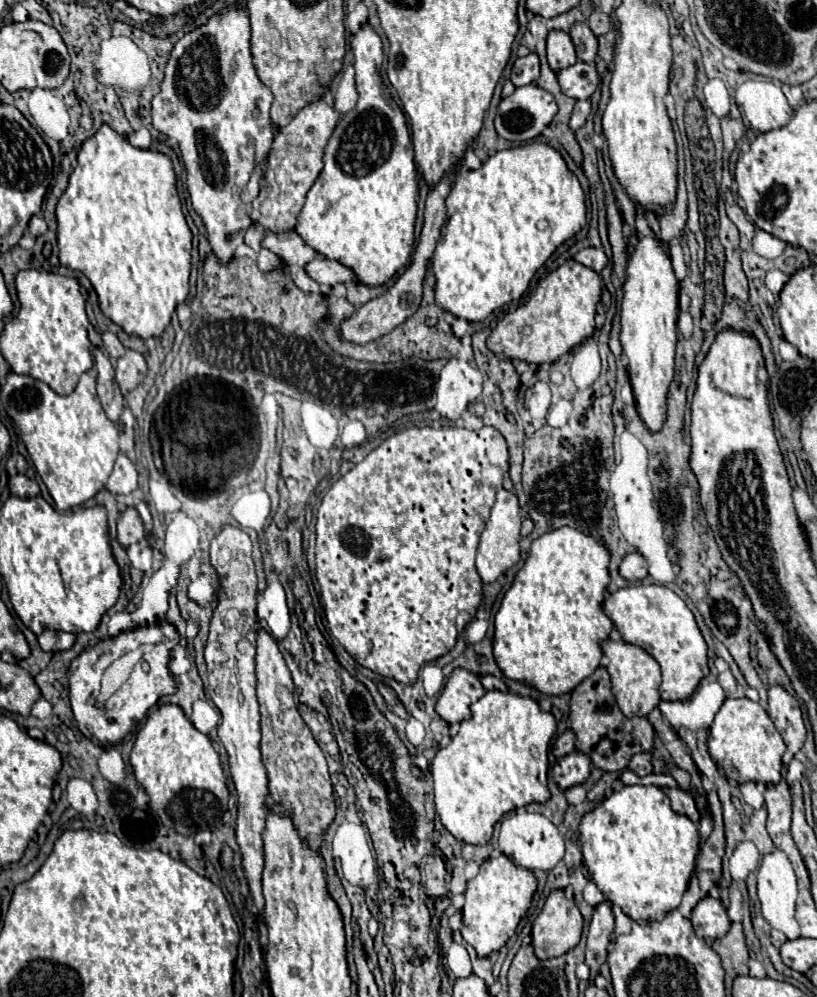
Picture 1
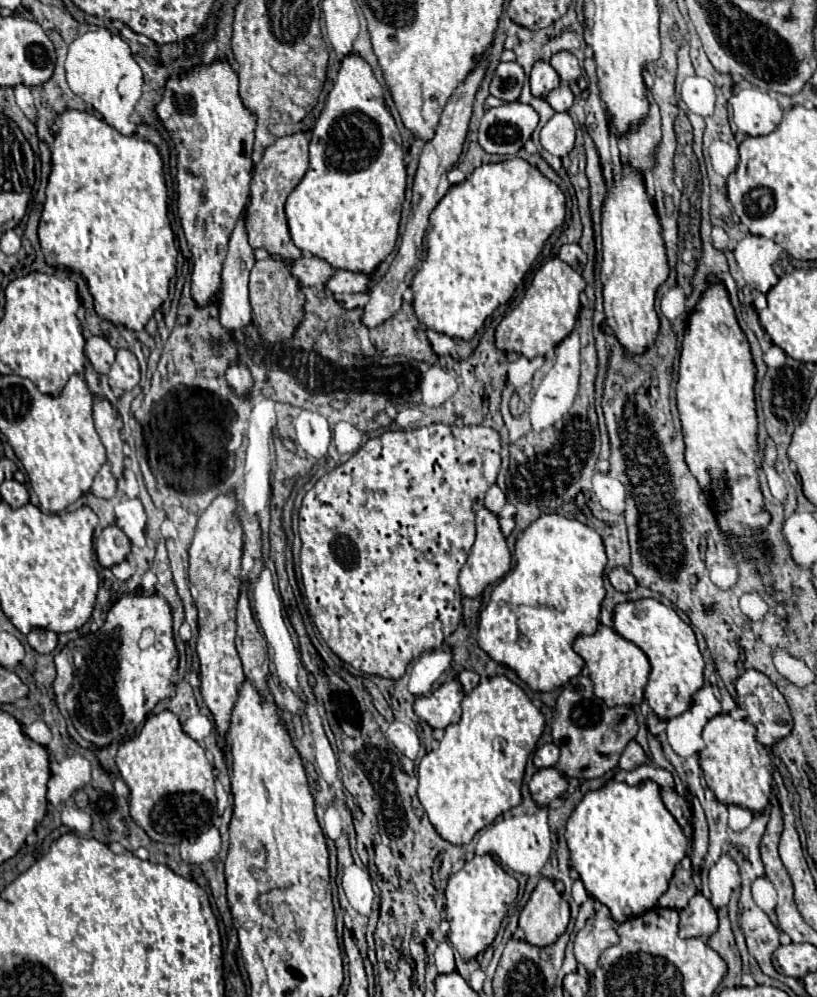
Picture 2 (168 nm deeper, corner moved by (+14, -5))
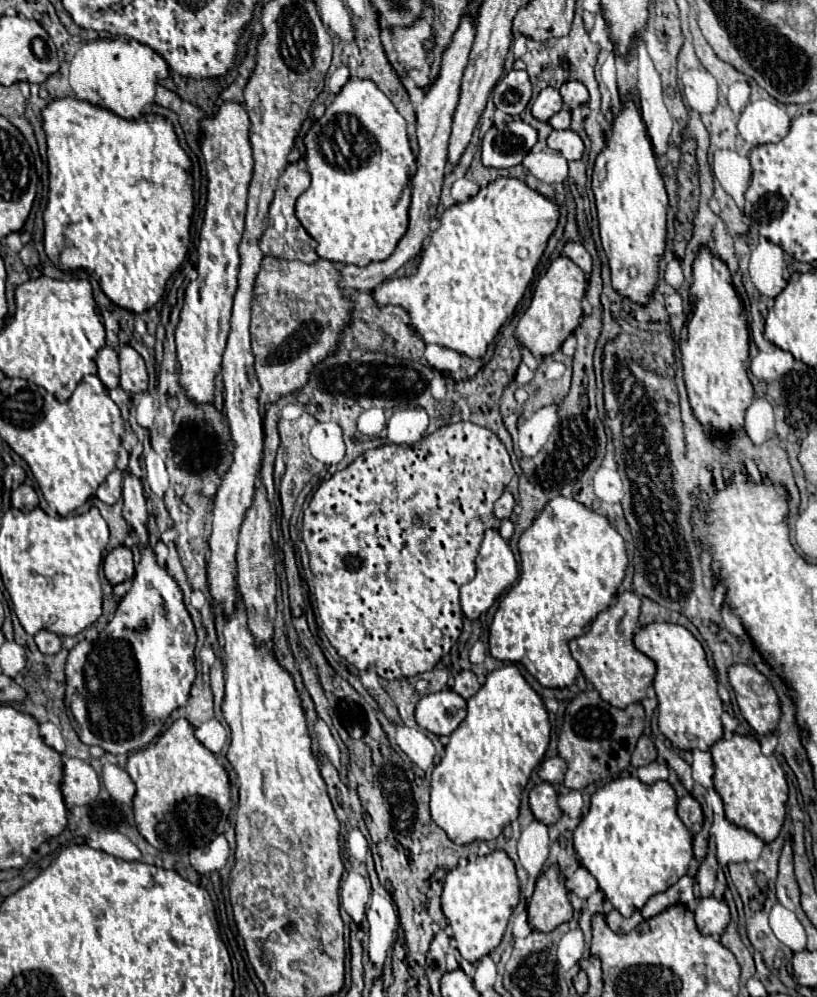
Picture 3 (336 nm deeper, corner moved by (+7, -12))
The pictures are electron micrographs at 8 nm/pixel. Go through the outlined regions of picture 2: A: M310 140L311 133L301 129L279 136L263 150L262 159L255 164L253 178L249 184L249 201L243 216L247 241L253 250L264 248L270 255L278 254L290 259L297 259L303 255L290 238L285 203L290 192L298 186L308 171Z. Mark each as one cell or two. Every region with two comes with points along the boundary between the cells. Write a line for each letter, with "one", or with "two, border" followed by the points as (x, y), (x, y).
A: one

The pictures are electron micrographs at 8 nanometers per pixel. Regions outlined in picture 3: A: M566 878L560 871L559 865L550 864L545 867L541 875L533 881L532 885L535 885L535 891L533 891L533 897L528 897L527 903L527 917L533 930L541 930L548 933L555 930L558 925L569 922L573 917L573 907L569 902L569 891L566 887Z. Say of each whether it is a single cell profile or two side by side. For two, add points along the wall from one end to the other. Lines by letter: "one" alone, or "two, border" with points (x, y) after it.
A: one

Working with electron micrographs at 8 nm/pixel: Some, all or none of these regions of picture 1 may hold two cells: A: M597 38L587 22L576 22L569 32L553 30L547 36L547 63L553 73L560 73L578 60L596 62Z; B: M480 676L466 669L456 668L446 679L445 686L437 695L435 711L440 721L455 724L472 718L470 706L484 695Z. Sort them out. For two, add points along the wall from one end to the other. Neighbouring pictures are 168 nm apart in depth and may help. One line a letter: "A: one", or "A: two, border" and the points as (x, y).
A: two, border (569, 32), (568, 34), (578, 59)
B: one

